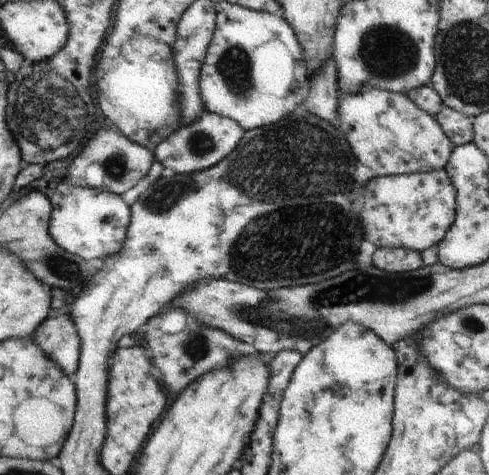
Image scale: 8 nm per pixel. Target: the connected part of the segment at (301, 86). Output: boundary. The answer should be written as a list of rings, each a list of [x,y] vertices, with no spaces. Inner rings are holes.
[[[226,1],[215,4],[216,28],[200,70],[200,100],[206,111],[234,120],[242,130],[276,124],[298,108],[308,92],[308,69],[304,50],[284,18],[233,5]]]

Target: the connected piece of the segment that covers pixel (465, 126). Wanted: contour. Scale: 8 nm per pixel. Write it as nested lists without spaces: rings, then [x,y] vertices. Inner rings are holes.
[[[442,103],[440,112],[435,118],[440,128],[443,128],[444,134],[447,134],[448,138],[452,140],[454,147],[473,142],[473,123],[470,122],[470,118],[466,118],[466,115]]]

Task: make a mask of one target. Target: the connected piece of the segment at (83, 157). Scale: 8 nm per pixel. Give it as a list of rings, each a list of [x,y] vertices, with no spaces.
[[[100,128],[98,134],[92,138],[86,147],[68,165],[66,184],[92,187],[121,195],[144,178],[154,163],[153,152],[132,142],[120,133],[118,129]]]

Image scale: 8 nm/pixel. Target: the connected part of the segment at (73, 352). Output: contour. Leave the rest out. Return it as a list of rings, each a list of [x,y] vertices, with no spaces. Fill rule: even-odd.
[[[68,314],[46,317],[30,335],[34,344],[72,378],[80,360],[80,336]]]

